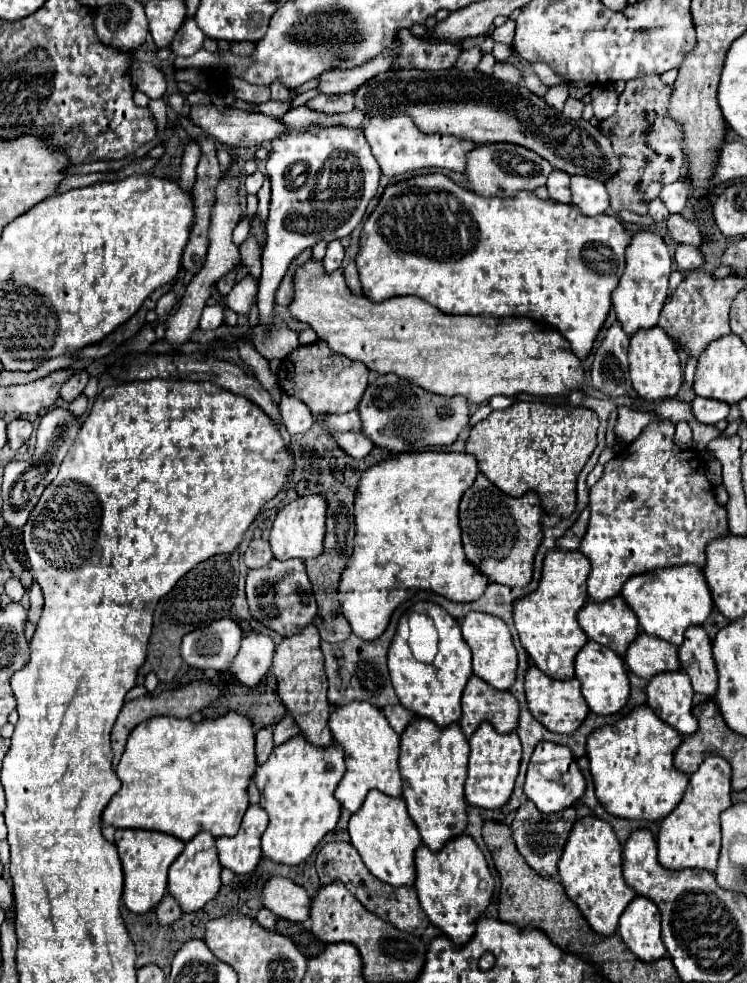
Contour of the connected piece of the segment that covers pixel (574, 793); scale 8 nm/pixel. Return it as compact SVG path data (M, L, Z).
M540 742L534 748L530 766L526 772L524 794L530 802L534 802L538 806L538 810L542 810L546 814L564 810L564 808L572 806L584 794L584 788L586 788L586 780L582 776L582 772L578 770L572 752L566 746L560 746L554 742Z

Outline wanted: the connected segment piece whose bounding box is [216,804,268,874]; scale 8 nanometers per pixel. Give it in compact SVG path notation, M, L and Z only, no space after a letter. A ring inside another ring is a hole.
M256 804L250 806L242 818L242 826L236 836L216 838L216 850L220 864L236 874L250 874L260 856L260 836L268 826L268 814Z

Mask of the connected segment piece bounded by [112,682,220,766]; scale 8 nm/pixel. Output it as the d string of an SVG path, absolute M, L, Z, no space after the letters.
M190 682L182 688L176 688L172 692L164 692L164 694L156 694L156 696L142 696L142 698L136 698L136 700L130 700L122 706L120 714L118 714L118 720L112 728L112 766L118 766L120 762L120 756L124 752L124 744L126 744L126 738L128 734L132 732L132 728L136 728L140 722L144 720L150 720L154 716L176 716L176 718L190 718L192 714L200 712L202 708L210 706L216 698L220 696L220 690L212 684L212 682Z

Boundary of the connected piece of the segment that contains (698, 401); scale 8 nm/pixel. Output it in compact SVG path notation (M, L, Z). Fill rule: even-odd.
M696 396L692 400L692 412L696 416L698 422L702 424L716 424L720 420L724 420L728 416L730 406L718 400L710 400L710 398L700 398Z

